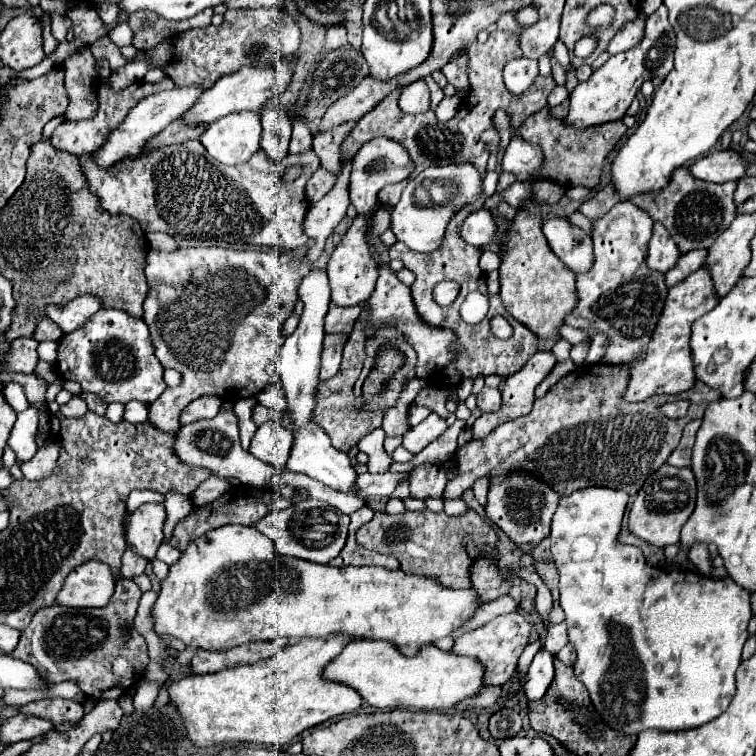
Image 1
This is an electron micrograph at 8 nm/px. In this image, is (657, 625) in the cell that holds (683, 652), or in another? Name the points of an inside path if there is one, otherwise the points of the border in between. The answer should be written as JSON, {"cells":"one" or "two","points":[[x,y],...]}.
{"cells":"one","points":[[685,651]]}

